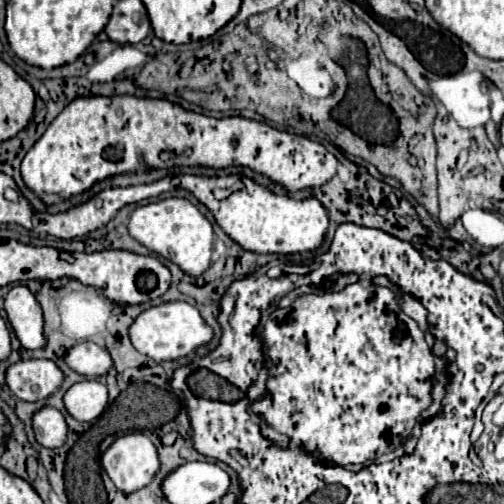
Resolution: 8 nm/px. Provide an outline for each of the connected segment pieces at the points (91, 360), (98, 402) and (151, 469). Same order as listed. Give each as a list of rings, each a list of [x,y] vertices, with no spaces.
[[[84,341],[68,349],[66,363],[84,377],[104,377],[112,369],[110,353],[92,341]]]
[[[96,379],[74,383],[64,395],[64,405],[76,421],[94,421],[108,407],[108,389]]]
[[[128,433],[118,437],[102,455],[102,467],[120,491],[134,493],[150,485],[160,469],[160,459],[144,433]]]

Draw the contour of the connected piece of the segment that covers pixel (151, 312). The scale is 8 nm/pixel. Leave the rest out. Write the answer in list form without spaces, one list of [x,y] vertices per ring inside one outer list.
[[[172,301],[166,305],[150,307],[144,313],[138,315],[138,319],[130,327],[130,339],[132,345],[142,353],[148,355],[154,361],[176,361],[182,357],[194,355],[198,347],[204,347],[212,341],[214,329],[202,319],[200,311],[188,303]]]

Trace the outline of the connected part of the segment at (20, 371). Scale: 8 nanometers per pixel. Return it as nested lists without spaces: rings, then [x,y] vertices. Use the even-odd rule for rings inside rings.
[[[30,359],[6,371],[6,385],[22,401],[42,401],[62,387],[64,375],[50,359]]]

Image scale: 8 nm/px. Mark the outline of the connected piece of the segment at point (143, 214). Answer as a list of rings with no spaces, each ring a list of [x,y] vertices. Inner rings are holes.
[[[170,197],[170,199],[136,207],[130,217],[128,231],[146,249],[176,263],[184,273],[192,277],[200,277],[212,263],[212,251],[216,239],[212,223],[198,211],[198,207],[194,207],[186,199]]]

